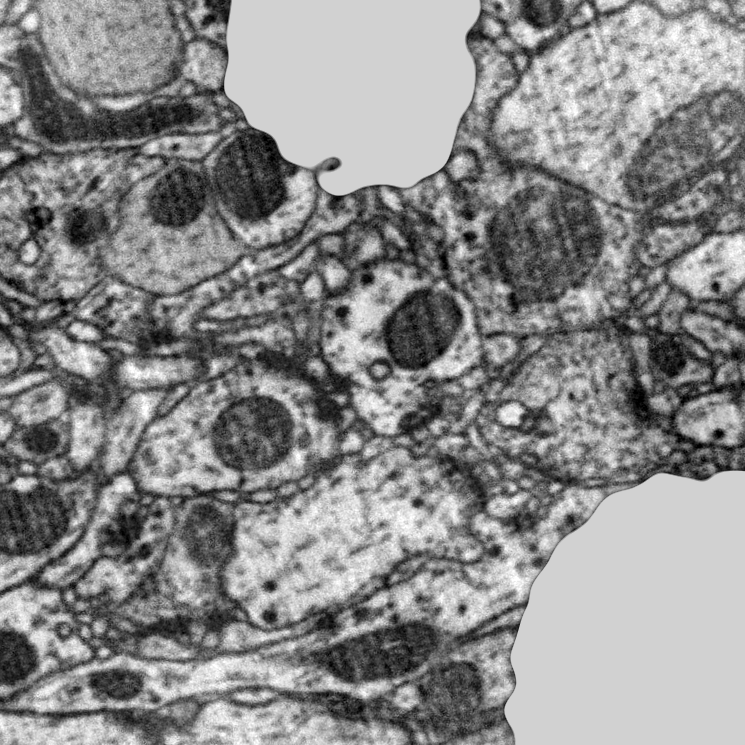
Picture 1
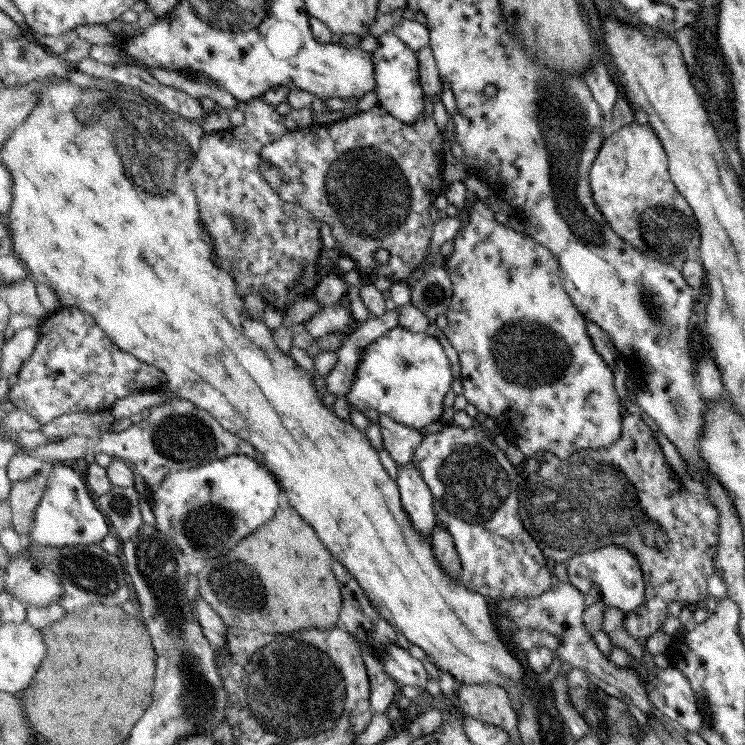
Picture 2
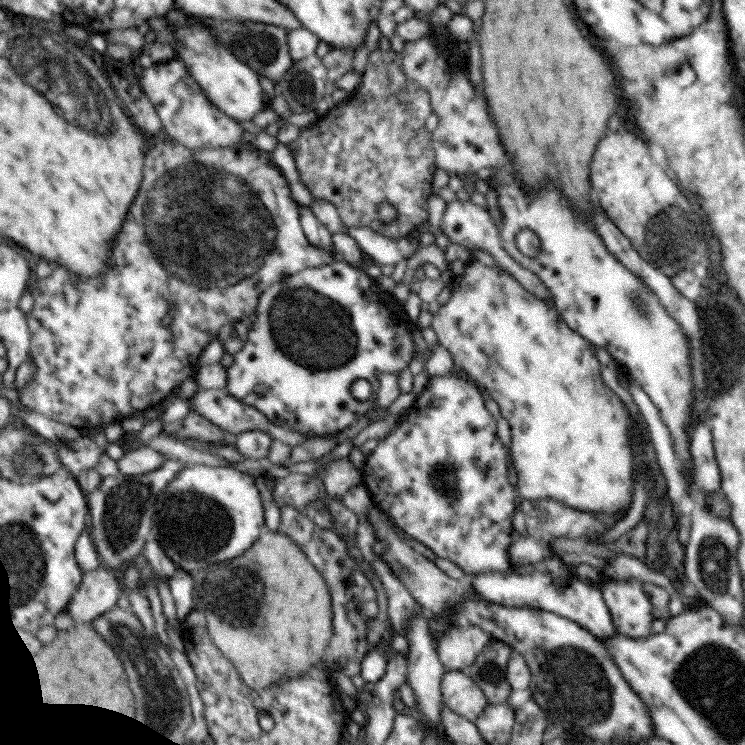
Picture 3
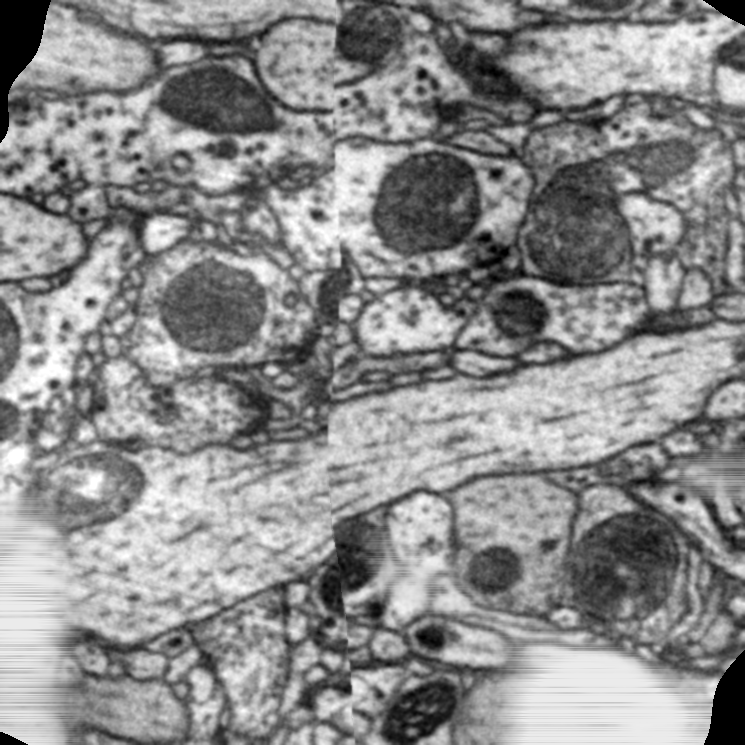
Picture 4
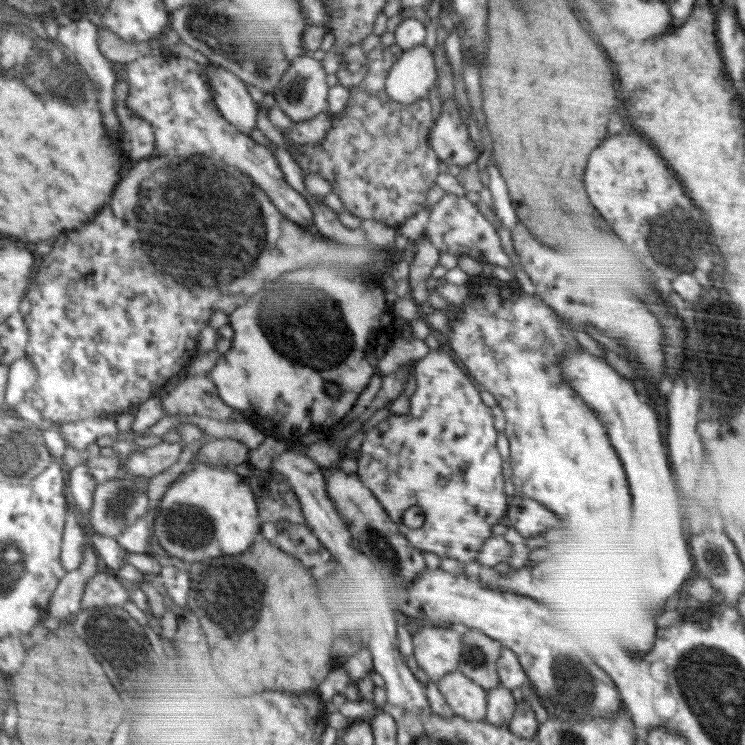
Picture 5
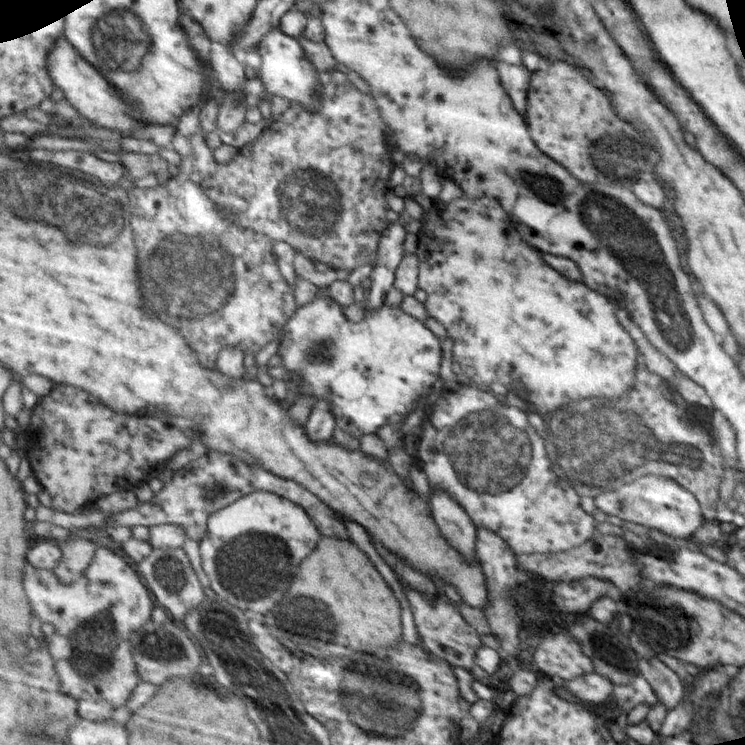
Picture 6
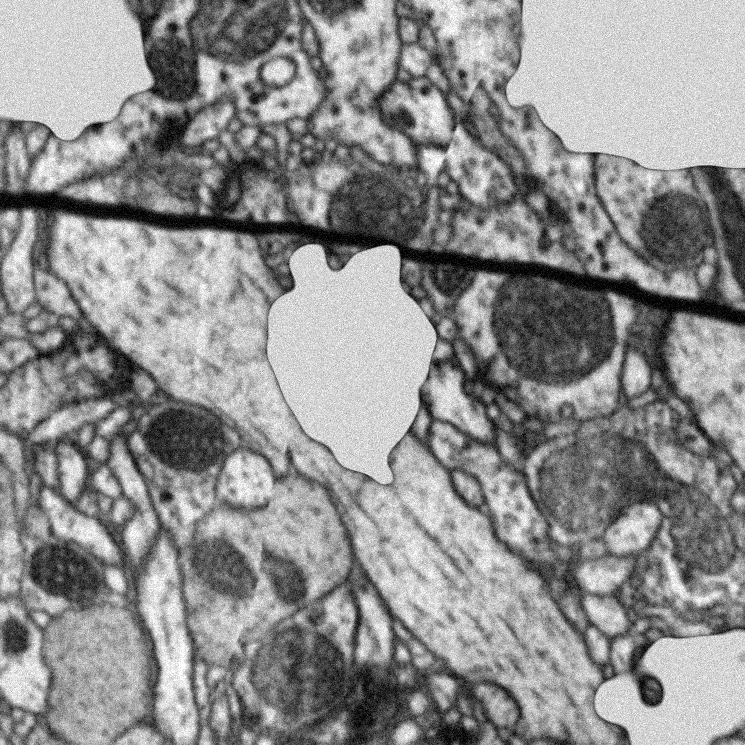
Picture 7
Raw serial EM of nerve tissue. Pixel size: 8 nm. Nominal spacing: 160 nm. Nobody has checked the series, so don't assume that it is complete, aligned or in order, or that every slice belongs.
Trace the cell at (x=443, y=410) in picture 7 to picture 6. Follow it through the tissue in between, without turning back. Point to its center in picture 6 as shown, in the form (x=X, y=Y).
(x=385, y=365)

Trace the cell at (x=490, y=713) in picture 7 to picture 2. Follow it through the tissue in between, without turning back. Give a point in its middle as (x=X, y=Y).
(x=489, y=704)

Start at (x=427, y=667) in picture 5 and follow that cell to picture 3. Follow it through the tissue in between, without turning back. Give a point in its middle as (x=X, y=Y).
(x=461, y=646)

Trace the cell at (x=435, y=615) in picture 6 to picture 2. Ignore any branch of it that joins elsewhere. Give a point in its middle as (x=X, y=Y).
(x=407, y=671)

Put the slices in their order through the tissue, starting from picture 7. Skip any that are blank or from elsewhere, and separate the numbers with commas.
7, 4, 2, 6, 1, 3, 5

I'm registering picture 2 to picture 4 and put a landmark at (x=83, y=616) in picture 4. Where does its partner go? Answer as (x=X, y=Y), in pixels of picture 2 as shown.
(x=39, y=209)

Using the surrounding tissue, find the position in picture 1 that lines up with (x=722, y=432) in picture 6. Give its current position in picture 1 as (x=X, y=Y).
(x=163, y=659)

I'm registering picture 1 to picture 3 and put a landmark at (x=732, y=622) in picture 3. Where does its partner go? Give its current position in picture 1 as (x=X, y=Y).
(x=63, y=681)

